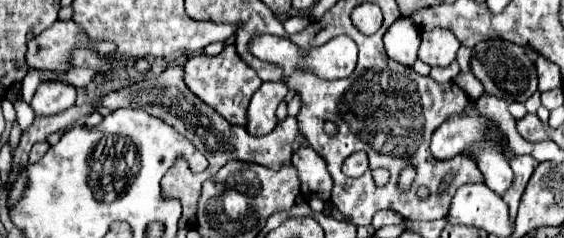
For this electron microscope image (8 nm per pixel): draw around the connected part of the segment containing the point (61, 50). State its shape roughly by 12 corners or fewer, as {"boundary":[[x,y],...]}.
{"boundary":[[73,21],[29,41],[31,69],[67,73],[75,49],[109,57],[111,41],[91,41]]}

